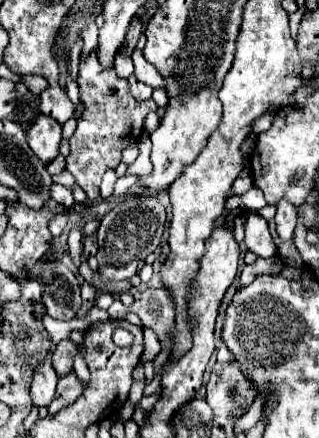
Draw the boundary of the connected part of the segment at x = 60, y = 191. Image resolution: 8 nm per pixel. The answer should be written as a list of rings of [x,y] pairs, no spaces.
[[[53,185],[51,187],[51,197],[57,201],[57,203],[61,203],[61,205],[73,205],[73,195],[71,195],[71,191],[69,189],[65,189],[65,187],[61,187],[61,185]]]

